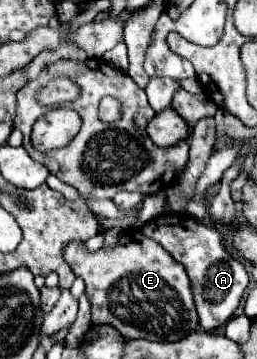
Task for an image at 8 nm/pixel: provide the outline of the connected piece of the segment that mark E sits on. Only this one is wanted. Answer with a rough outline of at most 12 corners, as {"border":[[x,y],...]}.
{"border":[[126,229],[64,247],[94,325],[168,343],[200,331],[184,265]]}

